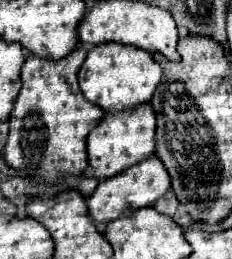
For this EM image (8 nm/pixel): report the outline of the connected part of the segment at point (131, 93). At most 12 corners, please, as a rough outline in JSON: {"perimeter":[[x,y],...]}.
{"perimeter":[[122,43],[94,45],[78,71],[104,111],[150,101],[162,67]]}

